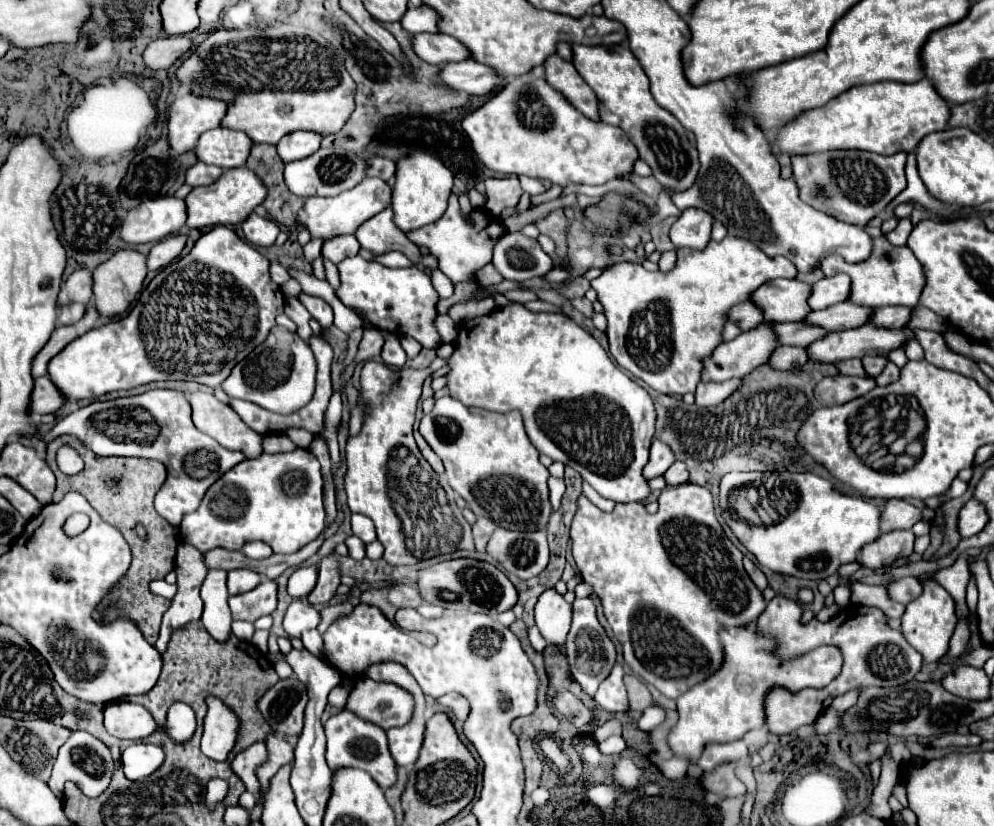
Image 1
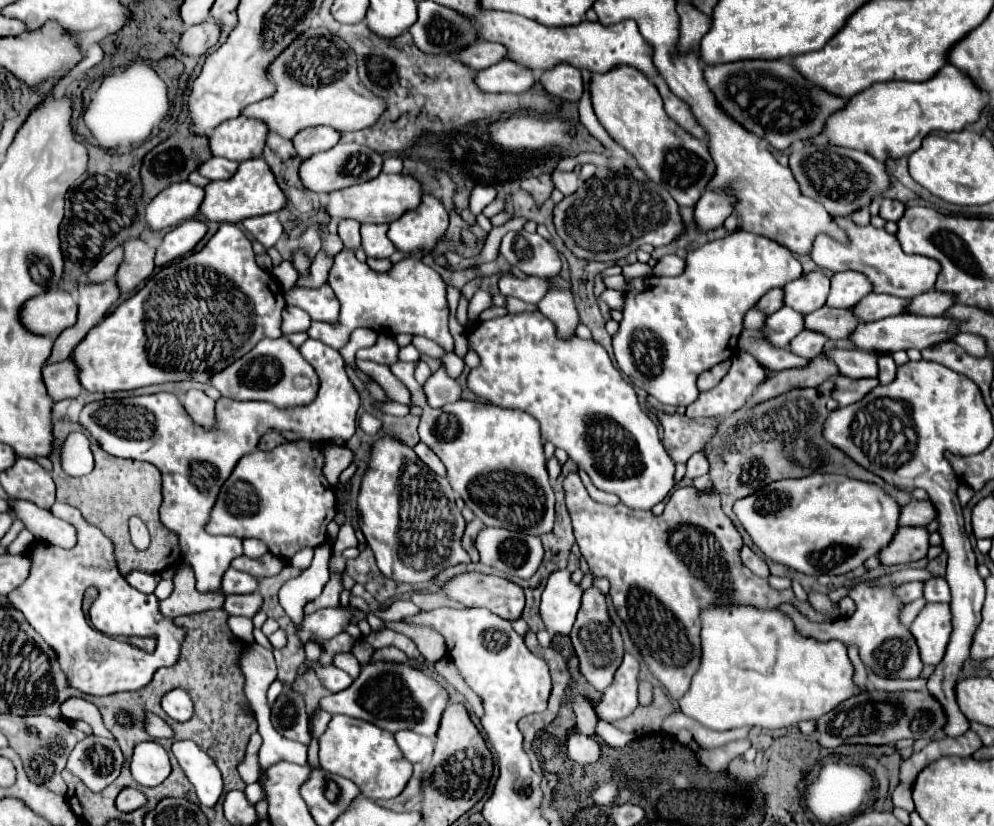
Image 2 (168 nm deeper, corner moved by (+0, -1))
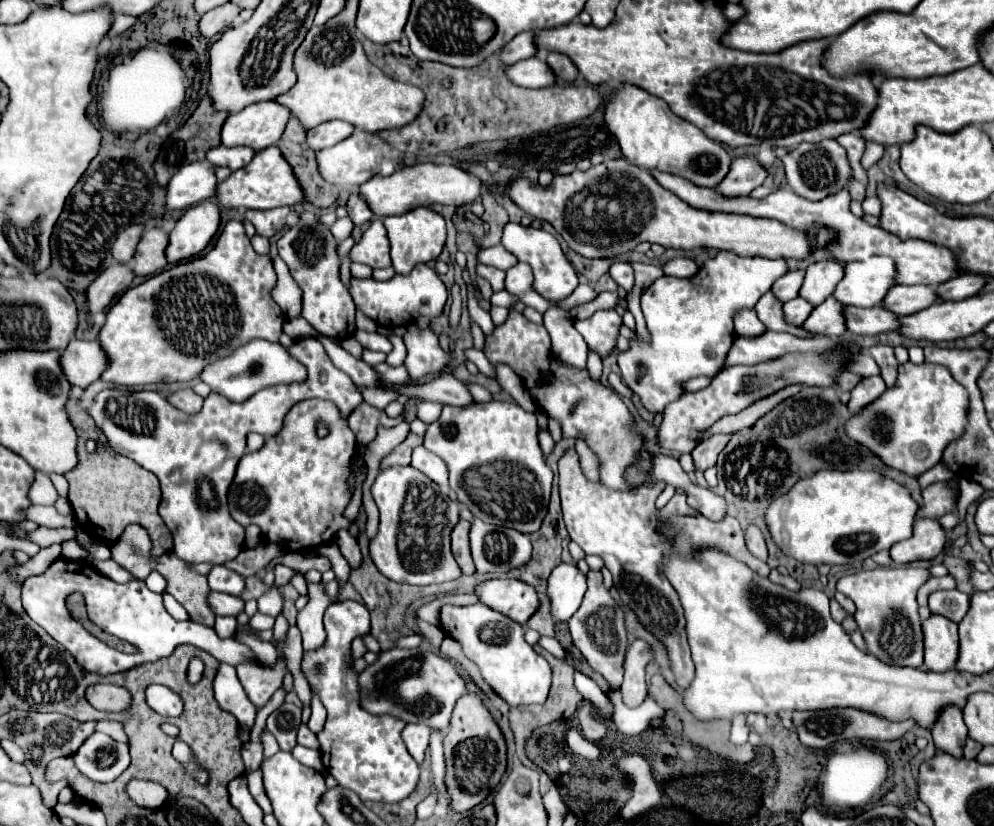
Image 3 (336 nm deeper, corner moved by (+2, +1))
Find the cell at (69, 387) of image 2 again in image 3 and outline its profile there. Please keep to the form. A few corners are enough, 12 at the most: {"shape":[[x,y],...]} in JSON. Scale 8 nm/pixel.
{"shape":[[72,340],[60,368],[72,386],[86,388],[104,372],[96,340]]}

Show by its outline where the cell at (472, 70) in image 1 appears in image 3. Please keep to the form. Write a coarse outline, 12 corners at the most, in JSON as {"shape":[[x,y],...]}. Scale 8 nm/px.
{"shape":[[540,56],[508,66],[506,76],[522,88],[556,82]]}

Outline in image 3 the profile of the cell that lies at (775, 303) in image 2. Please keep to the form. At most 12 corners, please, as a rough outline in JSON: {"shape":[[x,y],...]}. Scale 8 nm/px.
{"shape":[[790,270],[772,284],[780,302],[798,296],[804,272]]}

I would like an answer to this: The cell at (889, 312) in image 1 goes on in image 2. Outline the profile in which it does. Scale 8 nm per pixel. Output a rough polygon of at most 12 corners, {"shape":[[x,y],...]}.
{"shape":[[924,292],[910,300],[908,312],[942,316],[956,296]]}

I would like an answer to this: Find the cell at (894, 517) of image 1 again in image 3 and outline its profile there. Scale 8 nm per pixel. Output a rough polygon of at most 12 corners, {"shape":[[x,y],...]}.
{"shape":[[946,482],[922,490],[916,516],[936,520],[954,510],[956,492]]}

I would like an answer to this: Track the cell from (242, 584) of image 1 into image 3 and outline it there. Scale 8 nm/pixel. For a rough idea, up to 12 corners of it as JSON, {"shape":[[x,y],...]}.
{"shape":[[214,566],[208,584],[216,592],[240,596],[246,586],[238,572]]}

